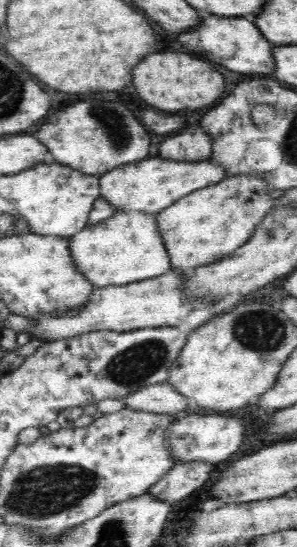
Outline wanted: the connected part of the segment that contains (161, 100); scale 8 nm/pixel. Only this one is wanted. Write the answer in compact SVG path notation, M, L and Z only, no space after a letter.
M184 52L150 54L144 62L138 64L138 70L134 70L134 86L150 106L168 112L214 106L226 94L224 76L210 62L202 62Z

